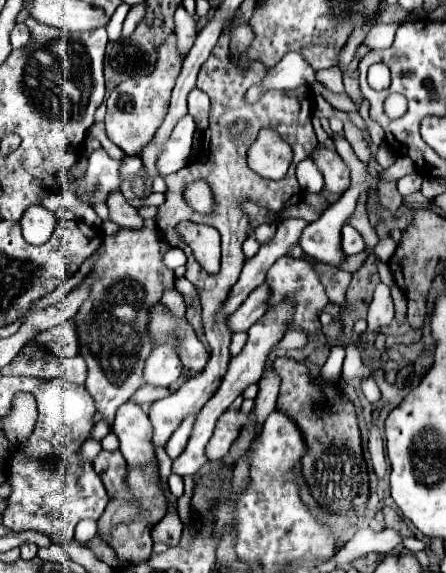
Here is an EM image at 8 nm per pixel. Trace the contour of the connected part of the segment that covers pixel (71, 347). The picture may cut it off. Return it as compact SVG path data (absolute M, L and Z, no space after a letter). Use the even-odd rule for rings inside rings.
M72 320L56 326L56 328L50 328L46 332L40 332L36 336L36 340L32 340L32 342L50 350L58 358L72 358L78 354L76 326L72 324Z

